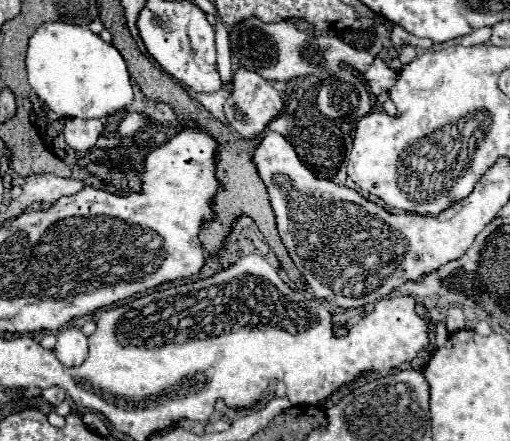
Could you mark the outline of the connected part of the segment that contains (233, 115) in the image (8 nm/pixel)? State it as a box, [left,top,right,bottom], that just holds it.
[225,67,283,137]

